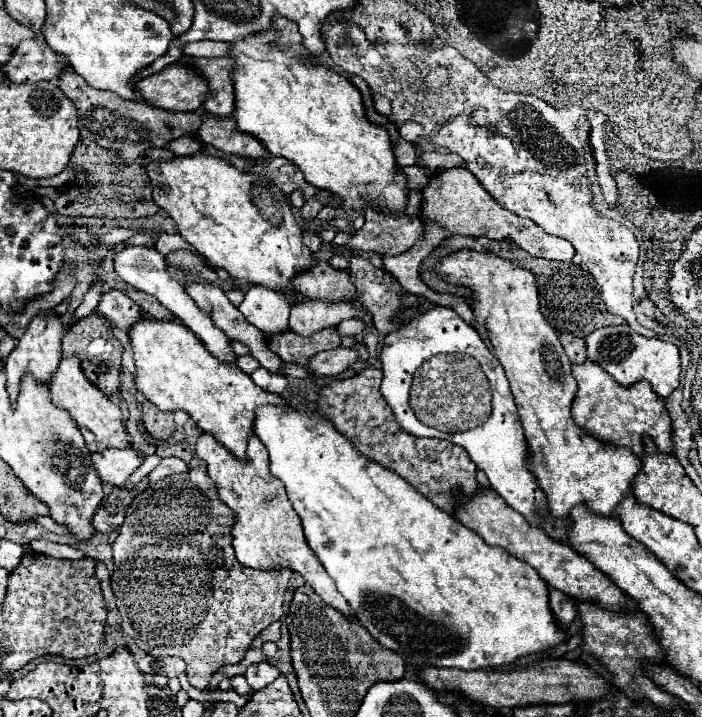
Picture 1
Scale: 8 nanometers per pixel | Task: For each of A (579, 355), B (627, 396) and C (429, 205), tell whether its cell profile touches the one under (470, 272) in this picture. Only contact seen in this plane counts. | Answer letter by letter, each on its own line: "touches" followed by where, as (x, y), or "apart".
A: touches (564, 349)
B: touches (587, 430)
C: touches (472, 311)

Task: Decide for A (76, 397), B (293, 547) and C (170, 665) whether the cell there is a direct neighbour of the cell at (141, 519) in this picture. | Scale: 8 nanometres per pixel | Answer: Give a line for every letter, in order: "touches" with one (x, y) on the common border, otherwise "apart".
A: apart
B: touches (233, 526)
C: touches (170, 655)

